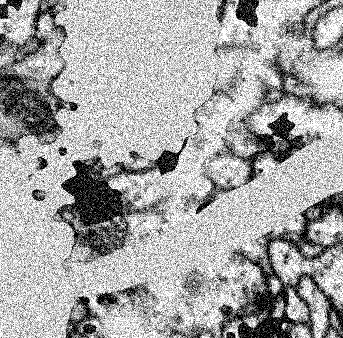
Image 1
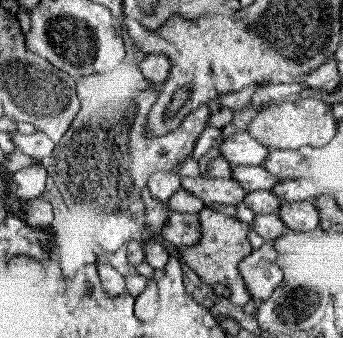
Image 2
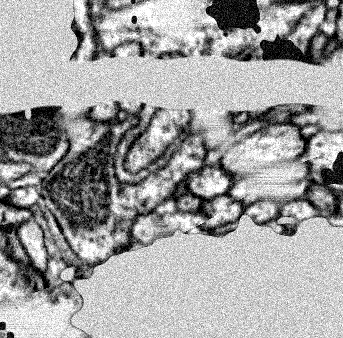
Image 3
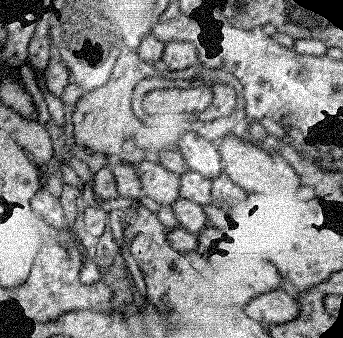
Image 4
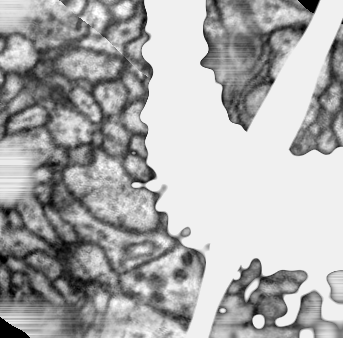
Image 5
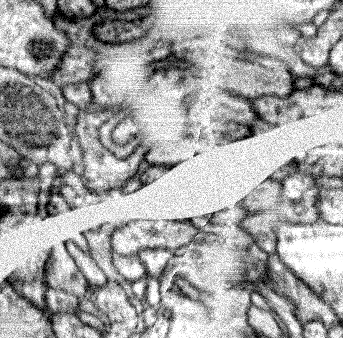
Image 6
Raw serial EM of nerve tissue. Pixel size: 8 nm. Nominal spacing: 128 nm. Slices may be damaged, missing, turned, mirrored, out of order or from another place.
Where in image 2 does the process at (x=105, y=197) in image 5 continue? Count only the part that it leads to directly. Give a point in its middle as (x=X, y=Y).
(x=307, y=123)

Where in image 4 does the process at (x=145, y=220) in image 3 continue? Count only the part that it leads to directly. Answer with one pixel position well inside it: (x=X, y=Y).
(x=126, y=179)

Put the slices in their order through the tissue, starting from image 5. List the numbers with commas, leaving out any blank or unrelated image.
5, 1, 6, 4, 3, 2

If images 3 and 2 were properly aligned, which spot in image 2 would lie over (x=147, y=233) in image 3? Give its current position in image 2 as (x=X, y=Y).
(x=162, y=198)

